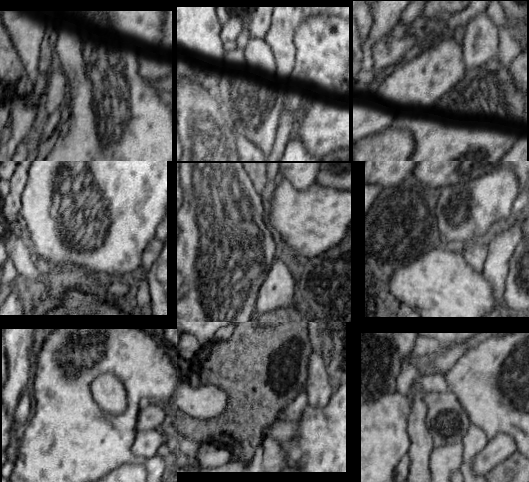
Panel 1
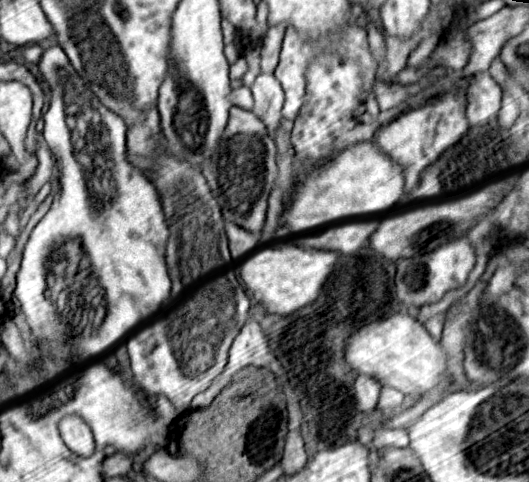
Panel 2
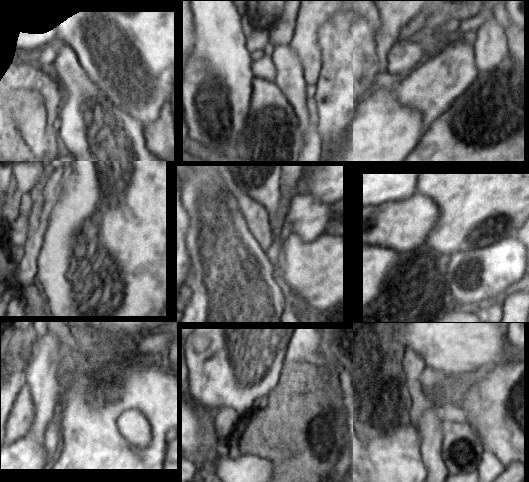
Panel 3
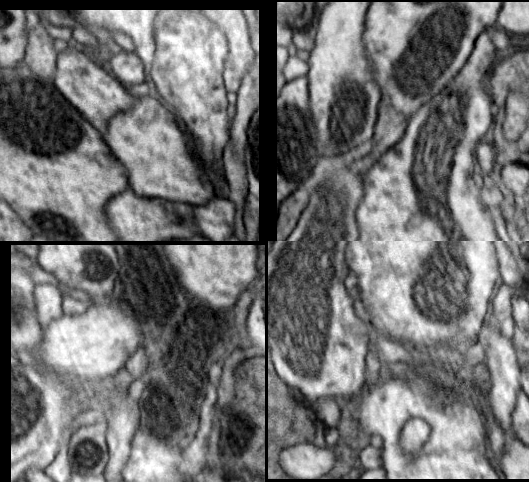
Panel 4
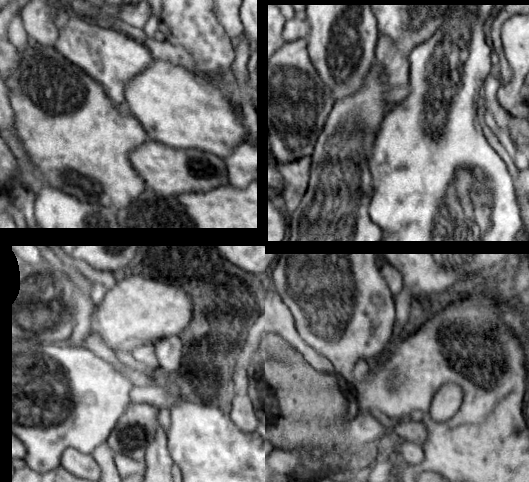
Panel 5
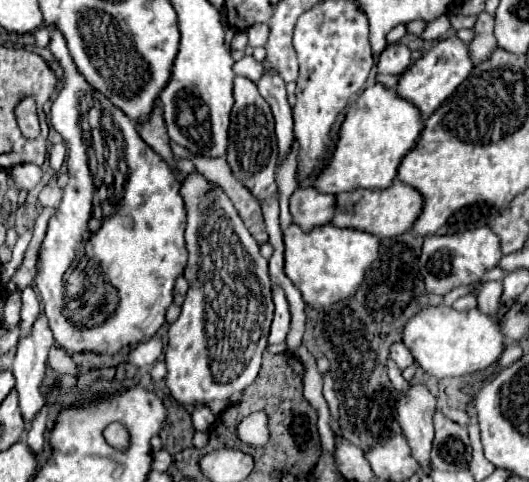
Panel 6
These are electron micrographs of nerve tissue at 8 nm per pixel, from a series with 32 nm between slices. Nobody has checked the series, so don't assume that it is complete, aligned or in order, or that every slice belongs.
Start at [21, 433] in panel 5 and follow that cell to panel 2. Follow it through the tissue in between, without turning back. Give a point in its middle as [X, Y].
[488, 446]

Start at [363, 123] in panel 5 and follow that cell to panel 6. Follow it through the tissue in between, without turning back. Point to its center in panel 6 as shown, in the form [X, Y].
[214, 350]

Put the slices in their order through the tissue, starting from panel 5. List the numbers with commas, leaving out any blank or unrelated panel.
5, 2, 1, 3, 4, 6

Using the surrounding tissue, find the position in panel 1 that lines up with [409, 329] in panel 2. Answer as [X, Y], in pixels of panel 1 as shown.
[450, 263]

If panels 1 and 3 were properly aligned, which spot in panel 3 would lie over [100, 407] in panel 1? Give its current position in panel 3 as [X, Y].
[126, 442]

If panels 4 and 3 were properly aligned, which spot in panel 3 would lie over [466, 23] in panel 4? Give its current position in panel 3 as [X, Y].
[85, 36]

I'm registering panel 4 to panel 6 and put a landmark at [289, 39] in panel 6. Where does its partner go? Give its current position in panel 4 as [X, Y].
[233, 49]

